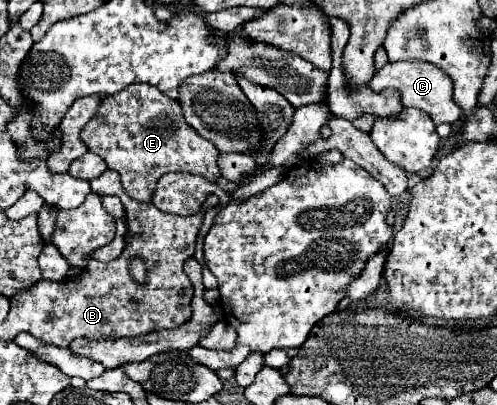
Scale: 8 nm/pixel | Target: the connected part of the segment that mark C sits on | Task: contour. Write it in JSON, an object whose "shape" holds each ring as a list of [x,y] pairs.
{"shape":[[[416,59],[386,63],[370,79],[370,87],[374,91],[382,91],[382,89],[388,89],[388,87],[398,89],[402,93],[404,107],[416,107],[416,109],[426,111],[436,125],[440,125],[440,123],[452,125],[452,123],[460,121],[460,107],[452,99],[452,79],[448,75],[444,75],[432,63],[424,63],[424,61],[416,61]]]}

